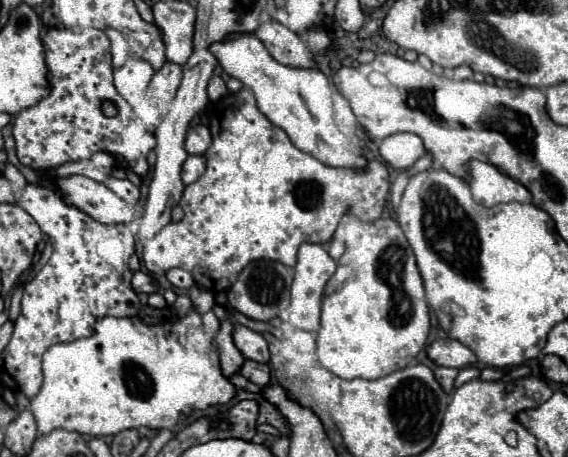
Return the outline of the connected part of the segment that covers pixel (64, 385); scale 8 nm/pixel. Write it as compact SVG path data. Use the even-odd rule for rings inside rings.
M101 318L91 336L73 342L53 344L43 354L43 386L31 400L31 412L41 434L63 428L87 436L115 436L131 428L173 428L181 416L191 416L195 410L229 404L237 388L223 376L219 364L219 350L215 342L207 352L199 352L187 342L181 342L173 322L145 324L141 318Z

